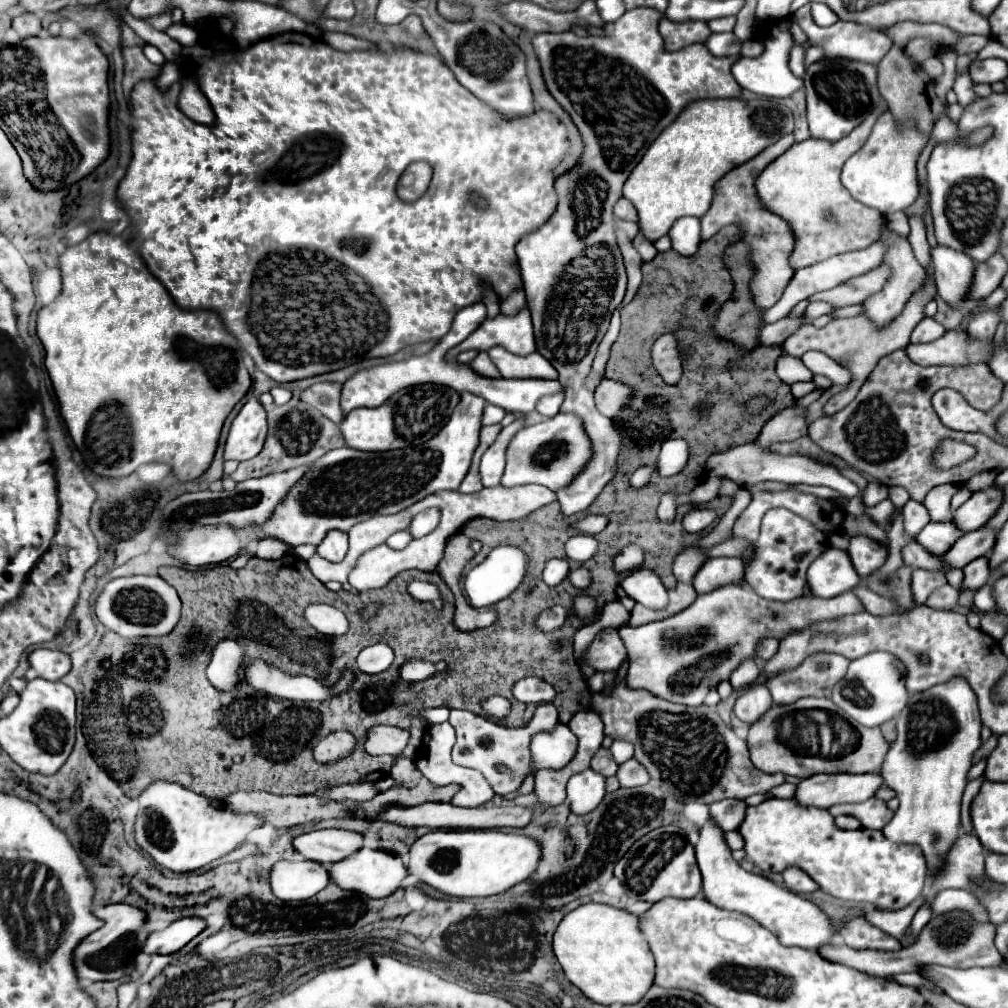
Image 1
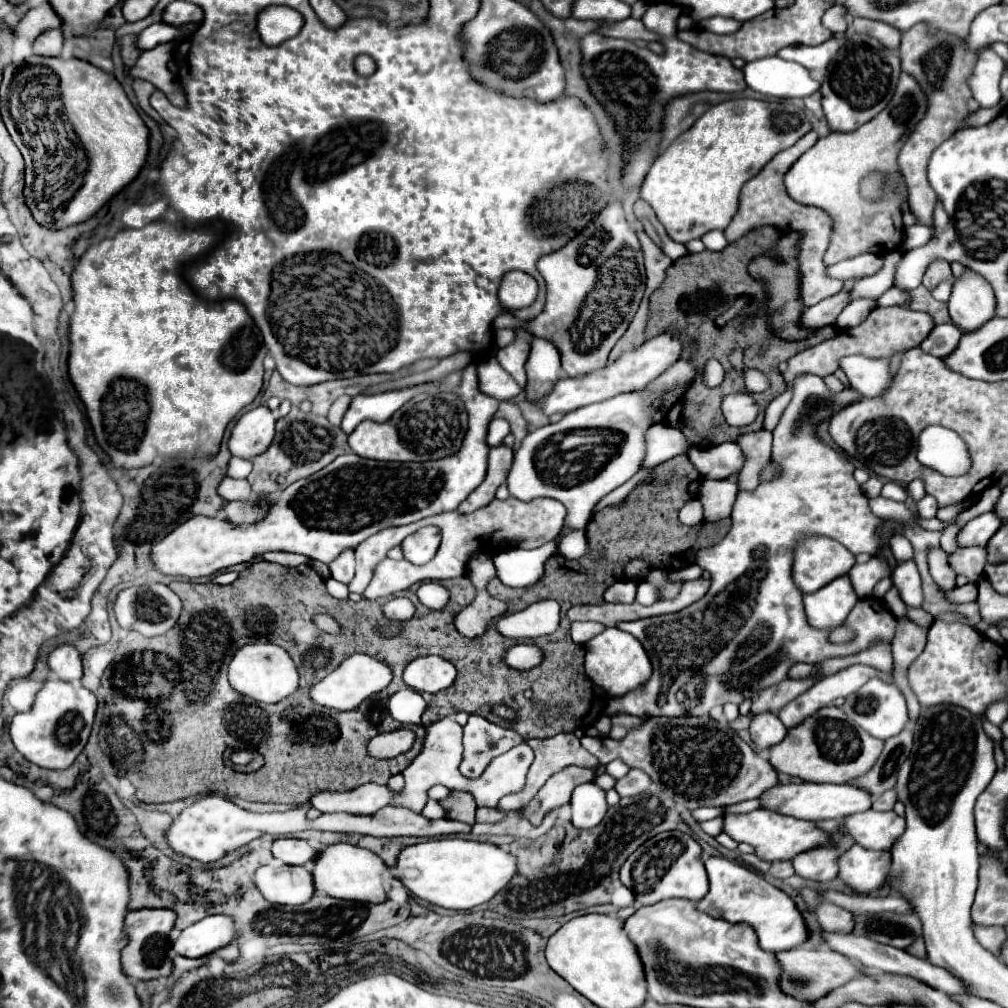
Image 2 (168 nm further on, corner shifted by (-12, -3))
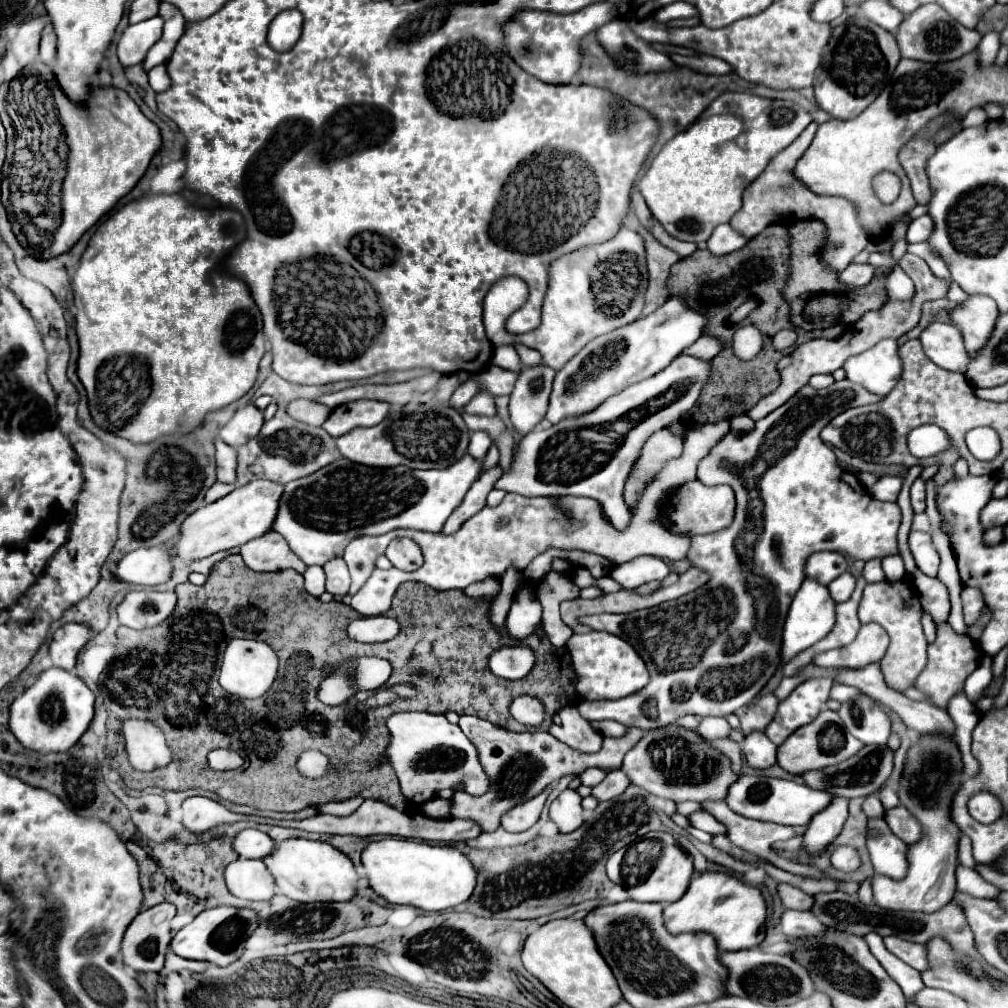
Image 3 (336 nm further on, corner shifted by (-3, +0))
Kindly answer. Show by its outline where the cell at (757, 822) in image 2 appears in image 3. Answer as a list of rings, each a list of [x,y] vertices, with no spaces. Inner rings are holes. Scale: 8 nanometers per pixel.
[[[692,812],[690,816],[688,816],[688,820],[690,820],[690,824],[694,826],[694,828],[700,828],[700,830],[704,830],[704,832],[710,832],[710,834],[726,834],[726,826],[722,824],[722,822],[718,822],[712,814],[708,814],[708,812]]]

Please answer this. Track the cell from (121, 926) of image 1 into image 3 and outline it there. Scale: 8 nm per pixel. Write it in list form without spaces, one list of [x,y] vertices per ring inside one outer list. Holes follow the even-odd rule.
[[[158,904],[150,910],[140,912],[134,922],[128,926],[124,942],[122,942],[122,958],[124,964],[134,968],[136,972],[160,972],[164,966],[164,954],[172,940],[170,920],[176,916],[176,908],[172,904]]]

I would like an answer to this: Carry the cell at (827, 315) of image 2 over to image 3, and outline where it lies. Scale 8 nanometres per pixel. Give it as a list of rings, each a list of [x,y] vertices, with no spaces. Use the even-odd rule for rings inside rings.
[[[850,264],[842,274],[840,274],[840,282],[844,284],[854,284],[854,286],[866,286],[872,276],[874,276],[876,266],[872,264]]]

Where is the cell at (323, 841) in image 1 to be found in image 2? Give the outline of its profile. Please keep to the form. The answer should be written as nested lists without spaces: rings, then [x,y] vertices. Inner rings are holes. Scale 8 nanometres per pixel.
[[[281,837],[273,841],[273,857],[279,861],[285,861],[289,865],[313,865],[317,861],[317,855],[321,853],[319,847],[311,845],[305,839],[289,839]]]

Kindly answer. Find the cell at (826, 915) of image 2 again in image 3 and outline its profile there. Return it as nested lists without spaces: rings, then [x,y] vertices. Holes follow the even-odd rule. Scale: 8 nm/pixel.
[[[778,884],[776,892],[778,892],[778,898],[784,908],[792,908],[792,910],[810,910],[812,908],[812,898],[808,894],[804,894],[800,888],[794,888],[790,884]]]

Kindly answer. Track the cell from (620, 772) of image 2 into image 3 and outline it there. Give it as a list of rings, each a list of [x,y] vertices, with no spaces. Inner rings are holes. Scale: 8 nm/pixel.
[[[588,768],[588,770],[584,770],[578,778],[580,778],[580,784],[582,784],[582,786],[590,786],[590,788],[592,788],[592,786],[596,786],[604,776],[606,776],[606,774],[604,774],[600,768]]]

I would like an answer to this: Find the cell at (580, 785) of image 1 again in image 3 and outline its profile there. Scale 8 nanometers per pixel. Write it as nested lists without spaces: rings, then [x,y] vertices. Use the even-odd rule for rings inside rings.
[[[564,790],[550,804],[550,820],[558,826],[562,834],[574,832],[582,826],[582,798],[574,790]]]

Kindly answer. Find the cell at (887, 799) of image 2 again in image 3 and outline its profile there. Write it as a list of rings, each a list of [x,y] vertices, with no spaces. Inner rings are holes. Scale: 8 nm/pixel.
[[[870,794],[866,796],[864,804],[862,804],[862,810],[866,814],[866,818],[880,818],[884,814],[884,808],[882,808],[882,802],[878,800],[876,794]]]

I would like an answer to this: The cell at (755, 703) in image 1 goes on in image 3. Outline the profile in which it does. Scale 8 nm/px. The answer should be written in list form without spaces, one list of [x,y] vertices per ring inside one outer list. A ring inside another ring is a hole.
[[[750,734],[744,738],[742,752],[752,768],[766,770],[776,764],[776,746],[766,738],[766,734]]]

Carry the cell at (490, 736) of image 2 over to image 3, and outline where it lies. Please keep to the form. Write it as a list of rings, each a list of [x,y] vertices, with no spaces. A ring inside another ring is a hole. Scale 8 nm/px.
[[[460,716],[460,724],[458,726],[468,736],[468,740],[476,746],[480,764],[482,764],[484,772],[488,774],[488,778],[490,778],[490,788],[488,788],[488,792],[484,796],[468,796],[468,794],[464,794],[464,804],[452,804],[450,816],[452,818],[472,820],[472,822],[476,822],[482,828],[482,832],[498,830],[502,814],[506,814],[510,808],[514,808],[514,806],[518,806],[518,804],[538,796],[548,786],[556,784],[564,774],[582,774],[584,770],[596,768],[596,766],[598,768],[620,768],[622,758],[626,756],[626,752],[644,736],[642,730],[628,728],[626,736],[622,736],[622,738],[603,738],[602,750],[598,754],[588,754],[586,756],[586,754],[580,754],[578,750],[572,750],[570,746],[564,746],[564,742],[556,742],[556,738],[552,738],[548,732],[510,732],[510,730],[494,726],[492,722],[476,718],[476,716]]]

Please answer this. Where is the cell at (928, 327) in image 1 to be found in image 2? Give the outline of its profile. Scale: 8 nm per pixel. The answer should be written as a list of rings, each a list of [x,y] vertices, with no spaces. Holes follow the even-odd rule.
[[[943,323],[943,325],[935,325],[933,331],[929,333],[929,337],[921,343],[921,349],[943,359],[947,357],[955,347],[957,347],[957,341],[961,339],[961,329],[953,323]]]

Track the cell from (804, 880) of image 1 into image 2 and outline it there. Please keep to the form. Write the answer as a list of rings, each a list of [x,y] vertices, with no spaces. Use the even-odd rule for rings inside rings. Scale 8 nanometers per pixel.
[[[835,833],[833,835],[833,847],[819,847],[813,851],[805,851],[793,859],[793,869],[795,875],[817,881],[817,883],[827,883],[837,877],[837,857],[853,843],[853,837],[845,833]]]

